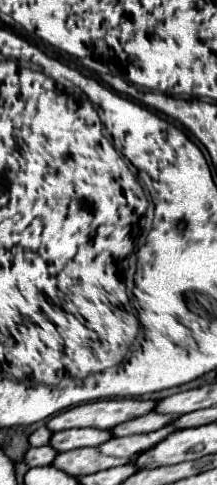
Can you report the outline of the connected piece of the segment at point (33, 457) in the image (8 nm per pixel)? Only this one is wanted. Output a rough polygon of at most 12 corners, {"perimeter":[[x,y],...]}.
{"perimeter":[[51,446],[29,448],[29,466],[49,466],[59,452]]}

